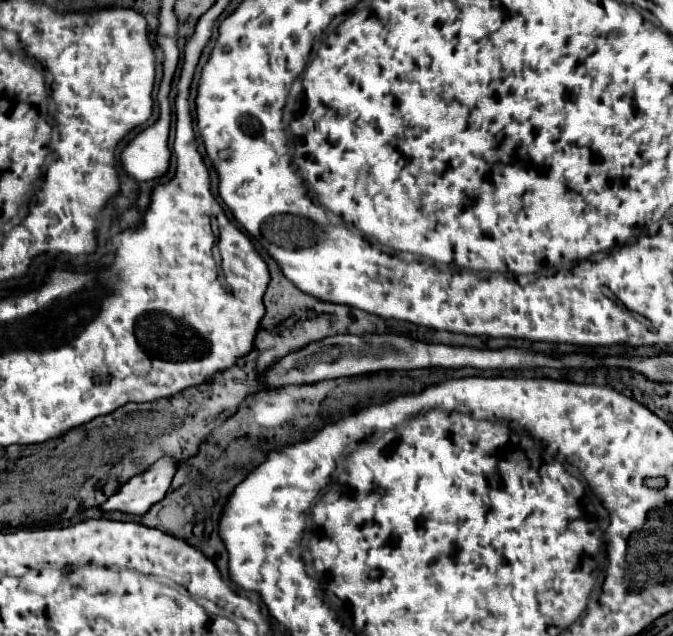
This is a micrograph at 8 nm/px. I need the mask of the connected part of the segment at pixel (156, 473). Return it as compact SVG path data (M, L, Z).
M161 458L151 470L145 470L139 476L133 476L129 482L121 486L117 494L113 494L103 506L103 512L125 512L133 516L143 516L149 512L153 504L163 500L173 474L177 470L175 458Z

